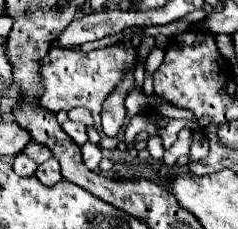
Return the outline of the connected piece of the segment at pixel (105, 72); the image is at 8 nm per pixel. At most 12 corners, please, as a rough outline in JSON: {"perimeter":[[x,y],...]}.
{"perimeter":[[130,41],[42,59],[40,105],[88,107],[104,99],[136,65]]}

